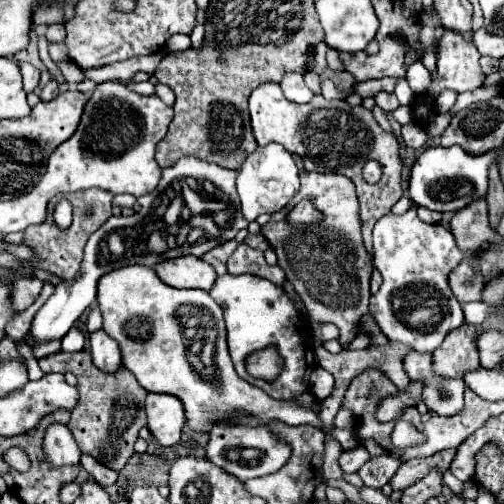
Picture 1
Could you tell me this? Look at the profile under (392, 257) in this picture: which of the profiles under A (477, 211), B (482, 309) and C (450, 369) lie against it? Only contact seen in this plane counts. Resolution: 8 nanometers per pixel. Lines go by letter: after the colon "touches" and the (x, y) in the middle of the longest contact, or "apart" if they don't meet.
A: touches (455, 242)
B: touches (463, 313)
C: touches (446, 335)

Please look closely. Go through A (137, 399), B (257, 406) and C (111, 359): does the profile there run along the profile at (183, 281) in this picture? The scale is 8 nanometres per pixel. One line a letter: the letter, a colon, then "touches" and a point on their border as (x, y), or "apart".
A: apart
B: touches (176, 287)
C: apart

